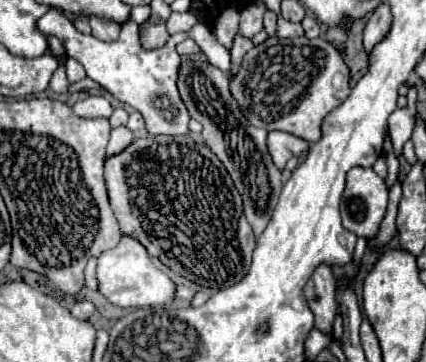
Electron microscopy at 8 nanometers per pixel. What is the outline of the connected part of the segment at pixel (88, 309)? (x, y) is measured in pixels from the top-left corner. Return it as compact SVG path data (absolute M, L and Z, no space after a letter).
M77 301L73 305L73 309L71 309L71 315L85 321L85 319L89 319L93 315L93 311L95 311L95 305L93 303L89 303L89 301Z

